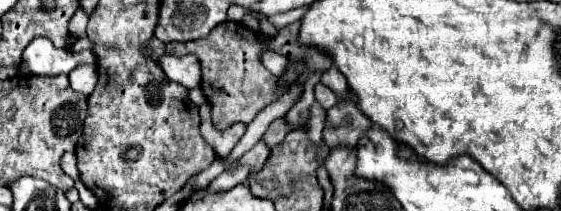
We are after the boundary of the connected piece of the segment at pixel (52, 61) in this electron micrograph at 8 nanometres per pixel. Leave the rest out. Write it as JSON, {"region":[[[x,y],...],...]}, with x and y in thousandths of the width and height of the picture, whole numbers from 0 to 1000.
{"region":[[[75,171],[61,180],[43,237],[43,313],[50,313],[64,360],[125,351],[146,303],[171,313],[171,246],[132,246],[128,227],[100,227],[86,180]]]}

